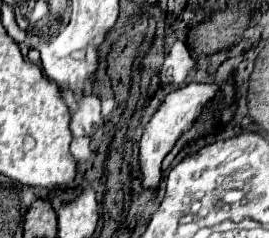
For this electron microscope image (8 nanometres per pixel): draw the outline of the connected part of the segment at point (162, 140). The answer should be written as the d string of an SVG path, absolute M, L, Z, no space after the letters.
M188 83L182 89L176 89L176 91L168 93L160 101L156 113L146 123L146 127L142 131L142 137L140 137L138 167L140 167L140 185L142 185L142 189L150 189L150 191L158 189L158 181L162 177L160 167L162 167L164 157L172 151L172 147L180 139L180 135L194 125L194 121L202 115L204 109L208 109L208 105L214 101L218 91L220 91L220 87L216 83Z

